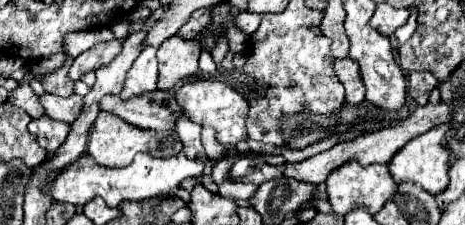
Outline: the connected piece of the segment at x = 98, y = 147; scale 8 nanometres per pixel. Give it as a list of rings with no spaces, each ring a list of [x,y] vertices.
[[[100,111],[94,125],[92,125],[90,137],[88,137],[88,151],[86,153],[96,163],[102,163],[106,167],[108,165],[126,167],[132,163],[136,153],[148,153],[154,157],[170,157],[180,151],[182,151],[182,141],[178,139],[178,135],[174,135],[174,131],[146,131],[146,129],[134,127],[134,125],[106,113],[106,111]]]

